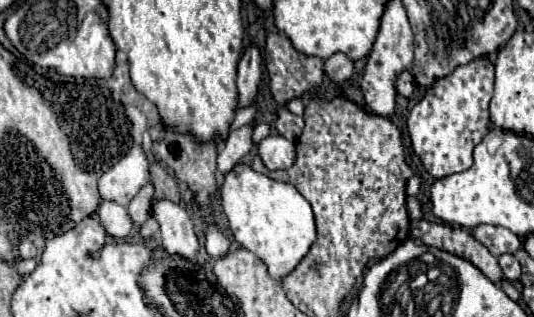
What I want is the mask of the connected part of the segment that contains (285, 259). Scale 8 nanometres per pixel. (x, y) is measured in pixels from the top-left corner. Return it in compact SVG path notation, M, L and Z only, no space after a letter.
M235 165L225 175L221 185L221 205L237 243L265 261L269 275L277 281L287 277L297 267L317 239L317 227L309 201L293 185L255 173L249 165Z

